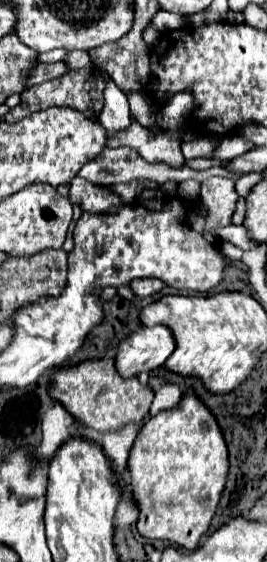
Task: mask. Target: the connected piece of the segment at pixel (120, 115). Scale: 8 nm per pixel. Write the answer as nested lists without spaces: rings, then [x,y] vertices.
[[[106,78],[106,92],[104,92],[104,110],[98,118],[106,132],[120,132],[130,126],[130,112],[128,112],[128,100],[124,92]]]

